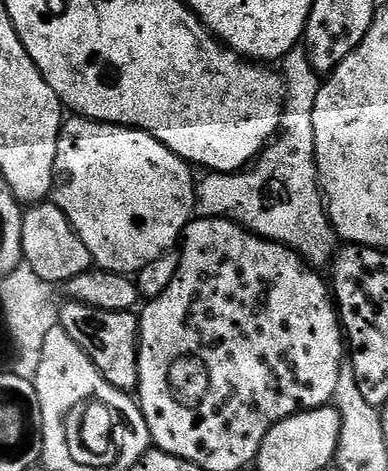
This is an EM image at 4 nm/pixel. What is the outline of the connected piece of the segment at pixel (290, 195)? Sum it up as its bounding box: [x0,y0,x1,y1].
[196,45,336,269]

